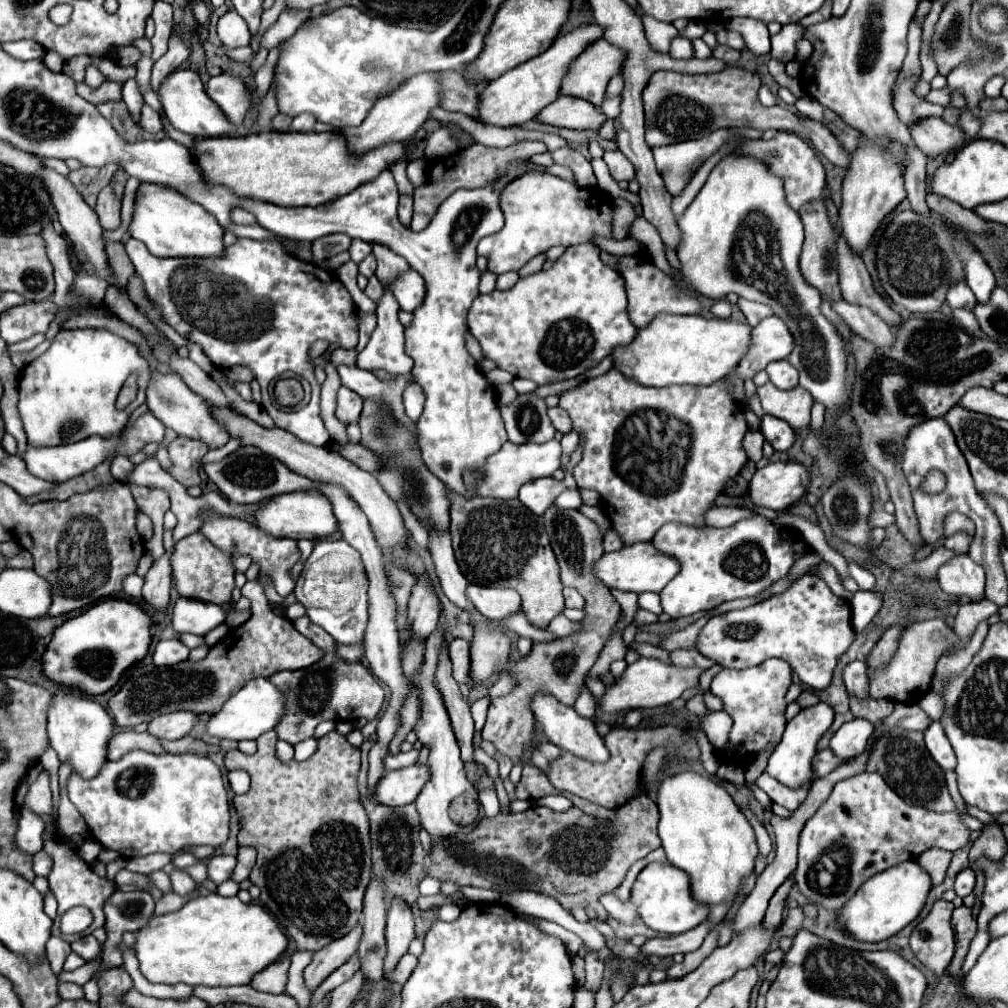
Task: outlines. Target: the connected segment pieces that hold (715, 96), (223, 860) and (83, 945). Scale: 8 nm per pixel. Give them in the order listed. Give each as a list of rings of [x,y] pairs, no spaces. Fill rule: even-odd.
[[[727,66],[713,74],[681,74],[673,70],[659,70],[651,76],[647,88],[643,90],[645,140],[651,148],[655,148],[705,138],[719,128],[759,128],[763,132],[775,128],[795,132],[797,136],[809,140],[813,148],[835,166],[849,166],[851,154],[841,146],[831,130],[827,130],[827,126],[809,118],[801,118],[785,108],[765,108],[757,98],[759,86],[759,76],[739,66]]]
[[[215,854],[209,858],[207,862],[207,868],[209,868],[209,878],[215,882],[215,884],[221,884],[225,880],[231,878],[233,870],[235,870],[235,864],[237,864],[237,858],[235,856],[225,856],[225,854]]]
[[[85,936],[85,938],[77,940],[77,942],[73,942],[71,948],[73,948],[73,952],[79,954],[83,960],[93,960],[93,958],[99,956],[99,952],[101,952],[101,944],[97,942],[95,936]]]

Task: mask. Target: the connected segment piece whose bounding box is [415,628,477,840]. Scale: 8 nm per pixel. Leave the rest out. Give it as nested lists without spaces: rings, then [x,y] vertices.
[[[437,628],[429,638],[427,638],[427,650],[425,650],[425,664],[421,666],[421,670],[415,676],[415,686],[421,692],[421,706],[423,706],[423,714],[415,726],[417,738],[419,742],[427,744],[431,754],[427,760],[427,766],[431,768],[431,778],[425,784],[425,788],[421,790],[419,798],[415,800],[419,816],[421,816],[421,824],[423,828],[433,836],[433,840],[441,840],[441,838],[449,838],[453,834],[463,832],[463,828],[459,824],[455,824],[449,814],[447,808],[451,804],[453,798],[457,796],[471,796],[477,800],[477,790],[471,786],[471,782],[465,776],[465,768],[463,768],[463,760],[459,758],[459,746],[455,740],[455,734],[451,730],[451,722],[447,718],[447,710],[439,698],[439,690],[435,690],[433,684],[433,674],[435,674],[435,666],[437,666],[437,656],[439,656],[439,646],[443,646],[445,636],[443,630]]]

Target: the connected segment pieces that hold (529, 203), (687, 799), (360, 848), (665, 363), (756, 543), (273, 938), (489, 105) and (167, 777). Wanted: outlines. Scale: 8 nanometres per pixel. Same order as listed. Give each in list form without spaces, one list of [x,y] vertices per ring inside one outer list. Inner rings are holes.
[[[527,172],[521,178],[509,182],[501,192],[501,210],[505,214],[505,226],[491,236],[485,236],[477,246],[477,256],[487,256],[487,268],[495,274],[505,274],[509,270],[521,270],[533,256],[547,252],[549,248],[563,244],[583,244],[591,242],[593,236],[611,238],[613,224],[613,206],[611,200],[599,188],[577,188],[573,182],[567,182],[549,172]]]
[[[683,772],[661,782],[657,806],[661,812],[659,838],[663,840],[667,860],[689,876],[695,902],[703,906],[731,904],[755,868],[757,842],[753,826],[727,790],[709,776]]]
[[[337,730],[319,740],[317,752],[305,760],[281,762],[275,756],[275,732],[257,738],[257,752],[247,756],[241,750],[225,752],[227,770],[245,770],[251,776],[251,788],[243,796],[235,796],[235,808],[245,822],[239,832],[239,846],[257,850],[257,864],[251,872],[251,882],[261,888],[261,904],[271,912],[281,928],[295,940],[299,950],[317,952],[329,942],[351,932],[361,916],[363,894],[371,880],[371,838],[369,818],[357,790],[357,774],[361,768],[361,752],[351,746]]]
[[[659,314],[651,326],[641,328],[631,346],[621,346],[615,350],[613,360],[625,376],[633,376],[643,386],[673,386],[673,384],[693,384],[709,386],[727,374],[731,374],[743,360],[751,346],[751,326],[695,316],[675,316]]]
[[[763,516],[741,520],[729,528],[695,530],[691,526],[667,524],[655,534],[653,542],[655,548],[681,562],[681,572],[661,592],[663,612],[671,618],[691,616],[701,610],[713,610],[735,598],[755,596],[785,578],[793,562],[809,552],[809,546],[799,532],[791,530],[789,534]]]
[[[219,894],[199,896],[189,900],[177,912],[153,916],[147,926],[143,926],[133,944],[133,954],[139,960],[139,968],[149,982],[157,984],[189,984],[189,986],[237,986],[249,984],[253,974],[269,966],[283,954],[287,948],[287,938],[279,930],[277,922],[267,914],[267,910],[259,904],[243,904],[237,896],[223,898]]]
[[[597,22],[593,24],[583,24],[573,28],[571,32],[559,36],[549,50],[543,54],[523,62],[519,68],[507,70],[501,78],[491,80],[485,88],[481,88],[483,94],[483,118],[487,118],[487,124],[493,126],[513,126],[513,124],[523,124],[531,118],[535,118],[547,104],[559,98],[559,88],[563,84],[563,78],[567,76],[571,64],[579,54],[593,42],[603,38],[603,26]]]
[[[131,750],[117,762],[105,762],[99,774],[91,780],[83,780],[77,772],[71,772],[65,788],[69,800],[85,818],[89,834],[105,848],[111,848],[125,858],[147,856],[155,852],[175,854],[189,844],[209,844],[219,848],[229,836],[231,814],[221,770],[209,756],[203,754],[151,754],[145,750]]]

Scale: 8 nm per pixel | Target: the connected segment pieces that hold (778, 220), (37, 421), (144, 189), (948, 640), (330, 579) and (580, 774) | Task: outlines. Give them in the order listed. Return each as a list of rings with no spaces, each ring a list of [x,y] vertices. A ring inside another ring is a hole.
[[[725,156],[709,174],[697,198],[689,204],[685,214],[677,220],[681,242],[677,258],[681,262],[681,280],[699,294],[719,300],[735,292],[741,298],[767,304],[793,334],[795,348],[787,358],[799,370],[799,384],[823,404],[825,410],[837,416],[847,402],[847,342],[837,328],[821,314],[821,294],[809,286],[799,270],[799,256],[803,244],[803,224],[795,210],[785,202],[783,184],[775,178],[763,162],[743,156]]]
[[[95,328],[61,330],[55,336],[51,348],[23,370],[23,378],[21,378],[21,386],[19,386],[19,416],[23,420],[29,446],[37,446],[37,448],[39,446],[61,446],[61,444],[85,440],[93,434],[111,436],[111,434],[121,432],[125,428],[131,412],[145,402],[147,374],[149,374],[149,366],[137,354],[135,344],[131,344],[107,330],[95,330]],[[133,372],[137,374],[137,384],[139,384],[137,398],[125,410],[117,410],[115,408],[117,394]]]
[[[141,184],[137,188],[129,234],[141,240],[147,246],[147,250],[159,258],[173,256],[215,258],[215,254],[223,254],[225,250],[223,228],[219,226],[215,216],[207,214],[203,206],[195,206],[195,202],[191,202],[189,198],[183,198],[183,194],[175,194],[175,190],[159,184]]]
[[[943,618],[913,622],[911,626],[907,626],[903,630],[901,640],[899,640],[899,648],[897,648],[893,660],[889,662],[889,666],[871,678],[869,696],[899,700],[899,702],[919,702],[929,690],[939,656],[957,644],[959,644],[959,638],[957,638],[955,630]]]
[[[319,540],[313,554],[307,558],[301,576],[297,578],[295,598],[303,604],[307,616],[317,626],[325,628],[337,644],[361,644],[369,620],[367,602],[367,574],[359,552],[345,540]]]
[[[611,726],[611,730],[605,736],[605,746],[609,748],[611,758],[603,764],[593,764],[583,758],[573,756],[571,752],[561,752],[561,756],[551,762],[547,776],[553,782],[557,790],[571,792],[575,796],[581,796],[593,804],[605,806],[605,808],[619,808],[627,800],[633,798],[633,792],[637,790],[641,782],[641,770],[647,754],[653,748],[667,748],[667,746],[681,746],[683,734],[675,726],[659,726],[659,728],[623,728],[623,726]]]

